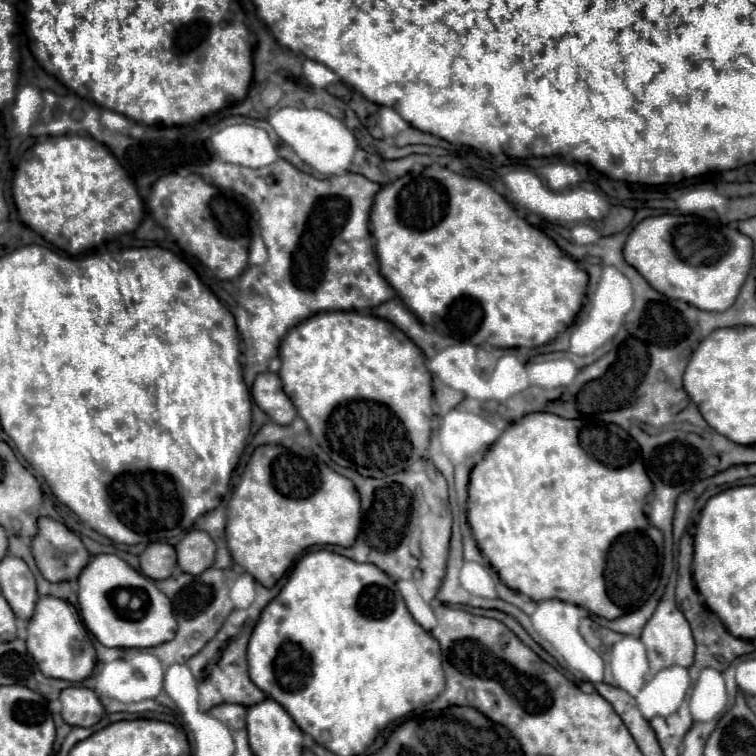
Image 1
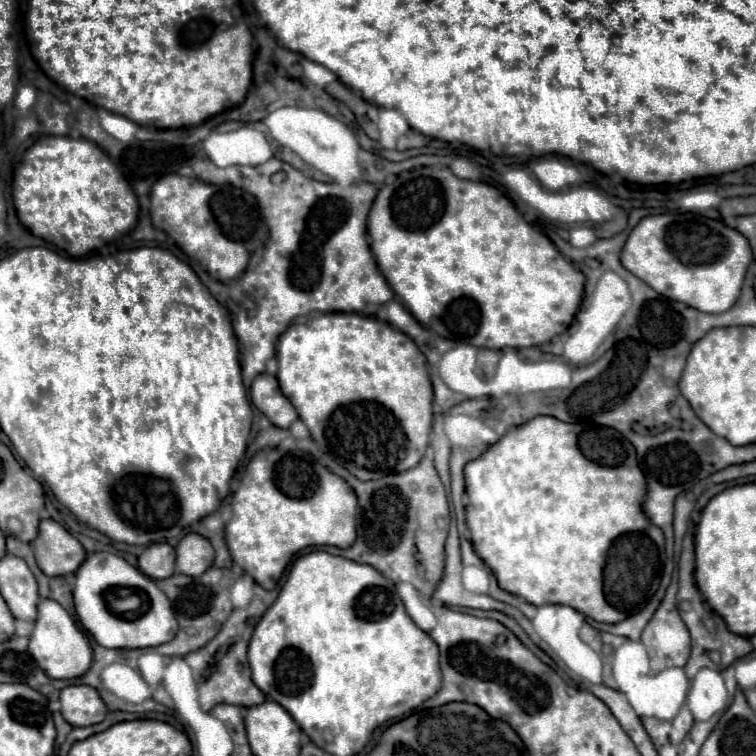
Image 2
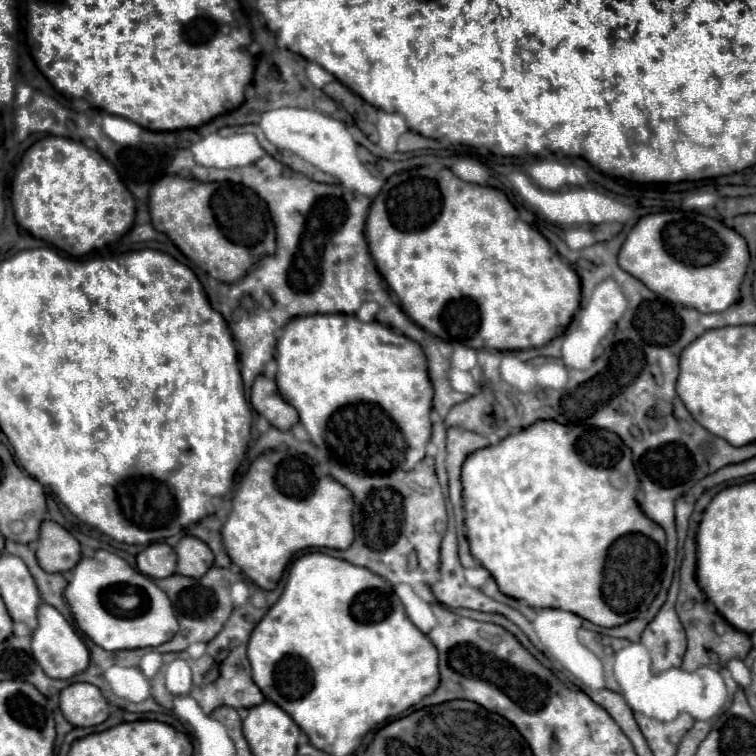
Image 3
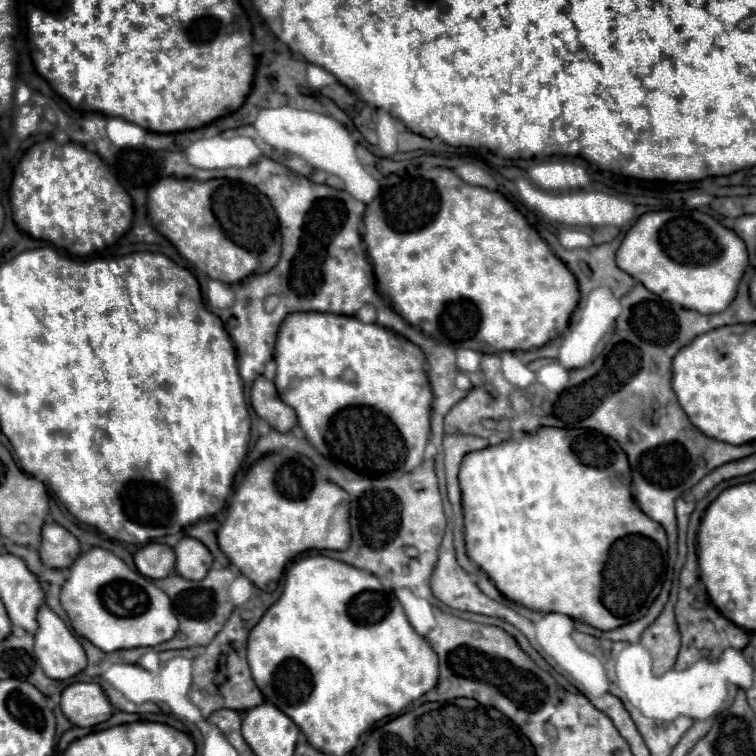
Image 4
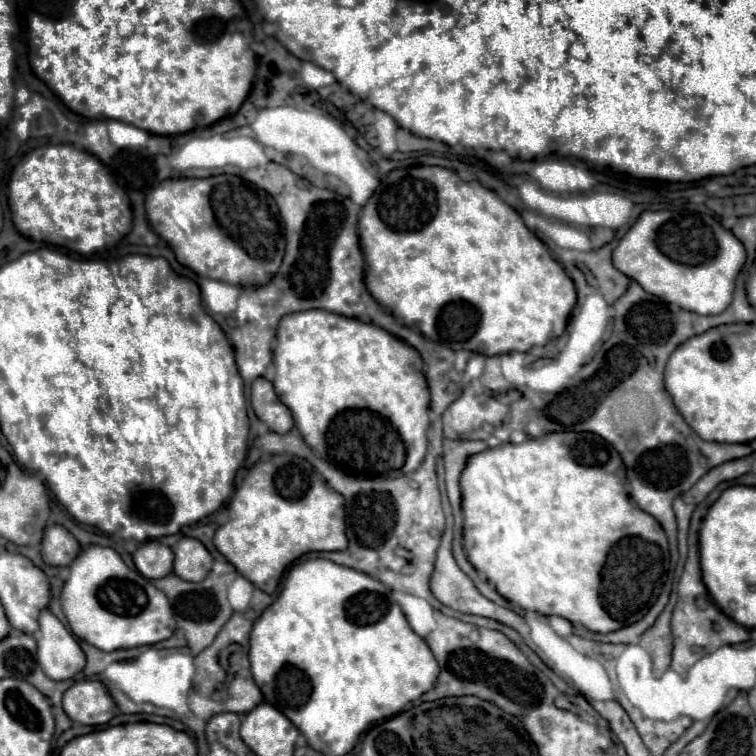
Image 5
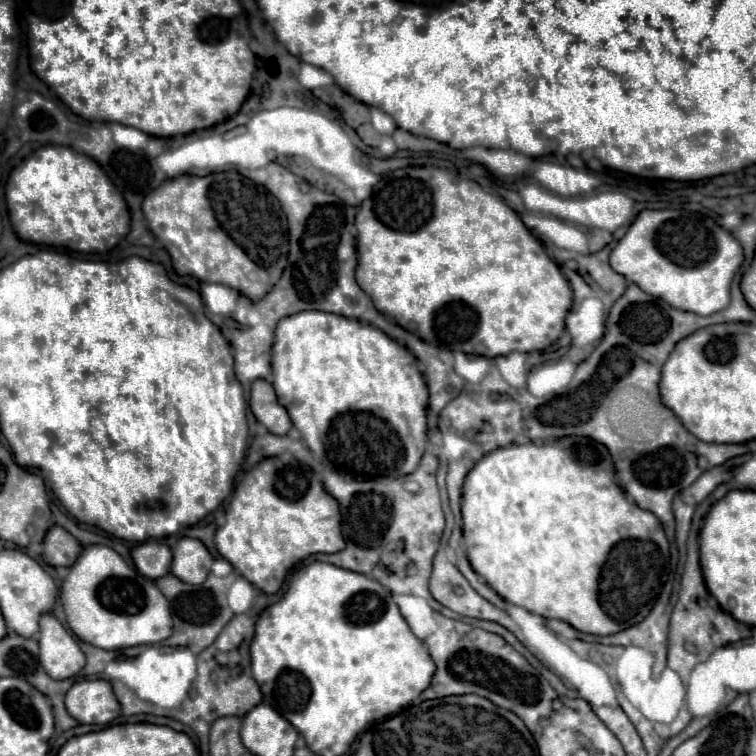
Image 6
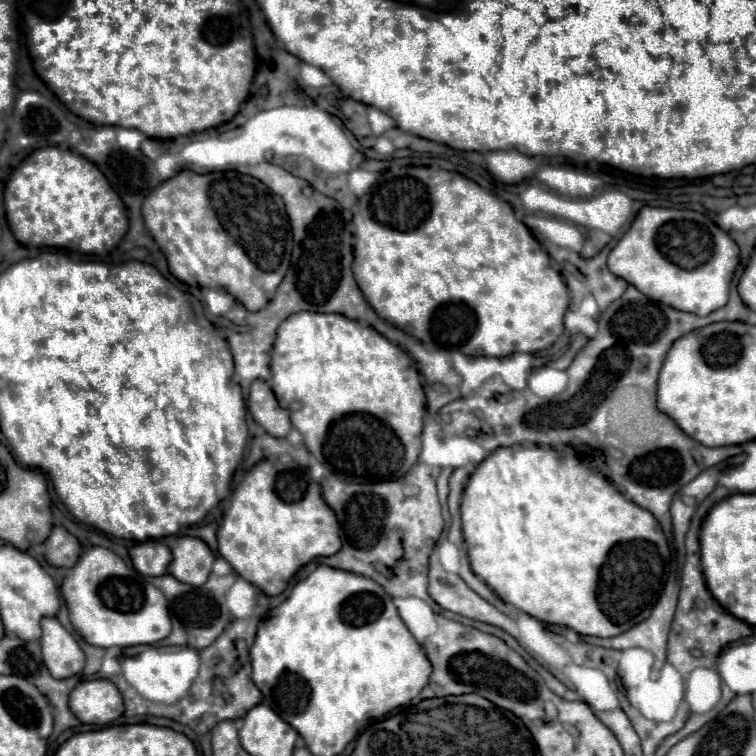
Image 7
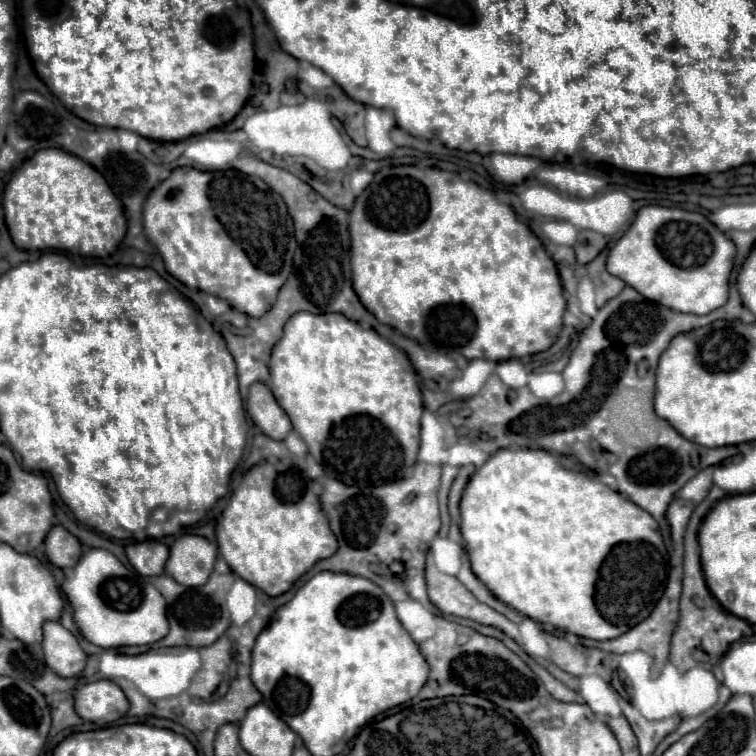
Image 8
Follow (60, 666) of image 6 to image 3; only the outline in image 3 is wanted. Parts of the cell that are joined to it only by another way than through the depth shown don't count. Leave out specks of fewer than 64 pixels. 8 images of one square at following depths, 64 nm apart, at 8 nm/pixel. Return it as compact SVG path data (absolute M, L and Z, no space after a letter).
M46 602L38 606L38 626L32 634L30 650L32 650L32 656L38 660L38 664L50 678L62 678L62 680L72 678L78 672L84 672L90 662L90 652L84 640L80 638L80 634L76 632L76 628L54 606Z

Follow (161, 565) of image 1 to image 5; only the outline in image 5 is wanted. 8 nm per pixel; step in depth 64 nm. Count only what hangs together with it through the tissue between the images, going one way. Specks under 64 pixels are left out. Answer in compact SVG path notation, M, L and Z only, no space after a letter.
M146 542L142 544L134 554L134 564L138 568L138 572L150 580L154 578L162 578L168 576L172 572L172 562L174 562L174 554L168 546L160 544L160 542Z

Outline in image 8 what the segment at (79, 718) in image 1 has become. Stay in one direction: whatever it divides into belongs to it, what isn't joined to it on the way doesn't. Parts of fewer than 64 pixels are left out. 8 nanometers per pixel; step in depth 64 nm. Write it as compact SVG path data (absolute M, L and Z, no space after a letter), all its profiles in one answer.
M96 680L76 690L74 708L82 720L104 726L128 712L128 700L114 682Z

